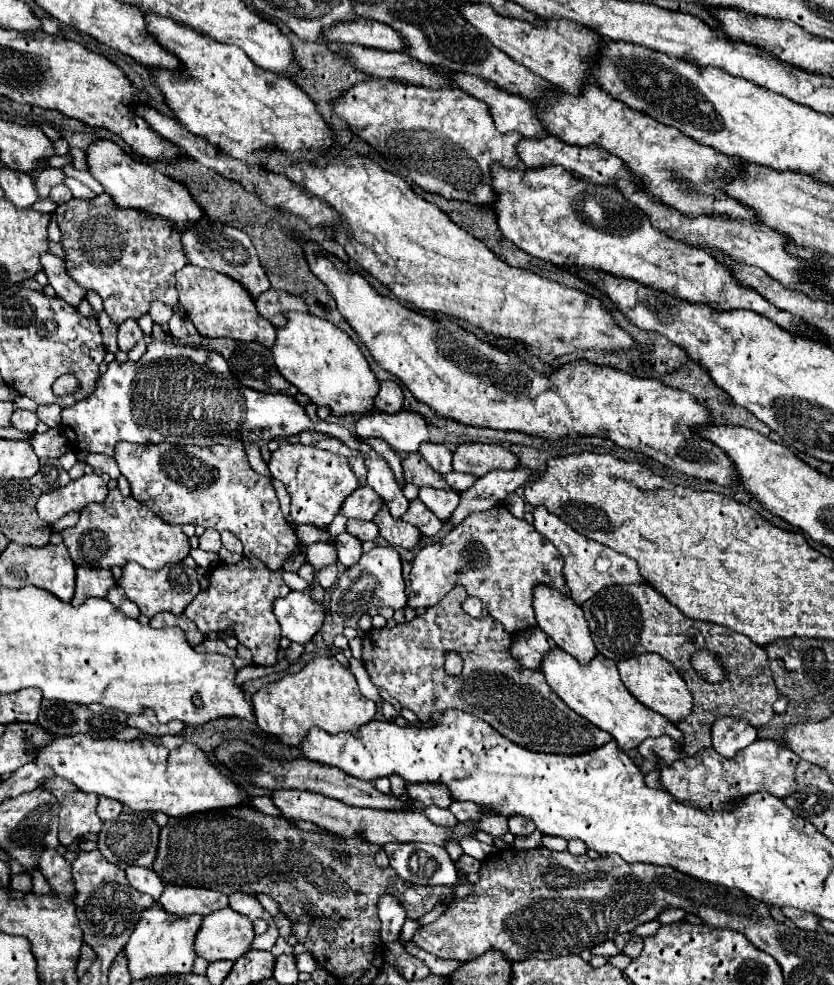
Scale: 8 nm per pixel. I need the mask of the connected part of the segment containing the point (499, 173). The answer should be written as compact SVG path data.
M501 164L491 166L491 186L495 190L493 210L497 212L497 224L503 236L509 238L523 252L539 260L553 262L555 266L599 268L621 278L631 278L641 284L649 284L657 290L663 290L687 302L709 304L715 310L737 310L737 308L755 310L757 314L775 320L779 326L785 326L785 312L771 308L771 302L763 300L763 296L759 296L755 290L739 286L733 274L725 266L721 266L715 258L711 258L711 254L703 252L703 248L689 248L689 244L663 236L663 232L653 228L647 214L629 200L625 200L617 188L575 180L575 176L571 176L565 168L559 166L507 170Z

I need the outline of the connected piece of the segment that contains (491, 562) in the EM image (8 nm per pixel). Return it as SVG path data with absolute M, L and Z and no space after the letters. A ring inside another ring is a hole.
M505 506L473 512L441 542L421 548L413 560L409 580L409 608L435 606L455 584L461 584L467 588L469 596L475 596L489 606L489 614L499 620L509 634L537 626L533 612L535 586L545 584L555 588L561 596L571 598L563 578L563 558L559 550L541 536L533 524L515 518Z

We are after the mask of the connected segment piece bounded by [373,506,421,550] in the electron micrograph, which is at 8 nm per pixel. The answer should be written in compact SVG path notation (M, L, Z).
M383 506L383 510L379 512L379 516L375 516L373 520L379 528L379 536L385 538L389 544L393 546L401 546L401 548L415 548L421 540L421 532L411 526L411 524L405 524L403 520L395 520L389 510Z

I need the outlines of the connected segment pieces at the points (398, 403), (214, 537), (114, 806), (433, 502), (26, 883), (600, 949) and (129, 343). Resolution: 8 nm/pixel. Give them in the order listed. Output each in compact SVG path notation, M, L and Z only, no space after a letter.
M381 382L377 398L375 398L375 408L379 412L387 412L387 414L397 414L403 410L403 392L395 382Z
M205 530L199 538L199 548L201 550L207 550L207 552L219 552L221 548L221 538L219 538L219 532L215 530Z
M99 798L99 806L97 806L97 816L105 822L105 820L113 820L121 814L123 810L123 804L119 800L113 800L113 798Z
M421 488L419 490L419 500L439 518L439 520L449 520L453 510L459 504L459 494L455 490L435 490L435 488Z
M15 874L13 878L11 878L11 890L19 890L19 892L31 892L31 876L29 874Z
M603 942L603 944L595 946L595 948L591 950L591 954L593 954L593 956L615 956L615 954L619 954L619 948L617 948L613 942Z
M127 320L125 324L119 326L119 334L117 334L119 350L129 352L141 338L143 338L143 332L141 332L141 328L137 326L135 320Z

